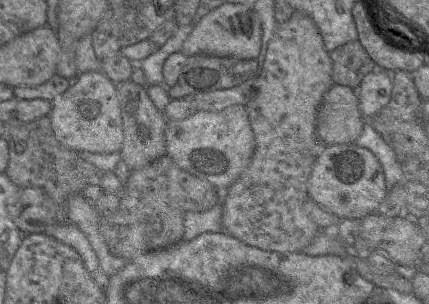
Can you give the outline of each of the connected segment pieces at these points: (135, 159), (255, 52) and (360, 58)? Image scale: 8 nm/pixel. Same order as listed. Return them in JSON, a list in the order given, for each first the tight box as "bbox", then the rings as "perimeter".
[{"bbox":[115,80,168,171],"perimeter":[[[132,80],[115,83],[123,121],[124,140],[120,151],[130,171],[140,169],[166,155],[165,136],[168,120],[147,95],[146,88]]]},{"bbox":[181,3,261,60],"perimeter":[[[225,3],[202,17],[185,40],[181,53],[187,57],[210,54],[233,59],[257,60],[261,51],[261,40],[261,21],[254,7]]]},{"bbox":[329,40,374,89],"perimeter":[[[358,40],[345,43],[329,53],[332,62],[332,80],[334,84],[357,89],[362,79],[372,72],[374,61]]]}]

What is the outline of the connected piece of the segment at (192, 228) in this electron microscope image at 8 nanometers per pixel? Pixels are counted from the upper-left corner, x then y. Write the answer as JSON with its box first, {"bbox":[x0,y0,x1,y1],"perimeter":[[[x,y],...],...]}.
{"bbox":[183,187,228,241],"perimeter":[[[216,187],[218,202],[203,212],[188,212],[184,217],[183,240],[189,241],[203,233],[223,232],[222,208],[228,187]]]}

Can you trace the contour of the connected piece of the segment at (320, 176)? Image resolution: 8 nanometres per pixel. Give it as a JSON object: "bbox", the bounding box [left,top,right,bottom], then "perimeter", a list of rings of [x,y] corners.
{"bbox":[307,144,387,220],"perimeter":[[[356,144],[324,145],[307,182],[308,197],[336,215],[339,220],[362,219],[375,213],[387,194],[387,185],[381,163],[368,149]]]}

